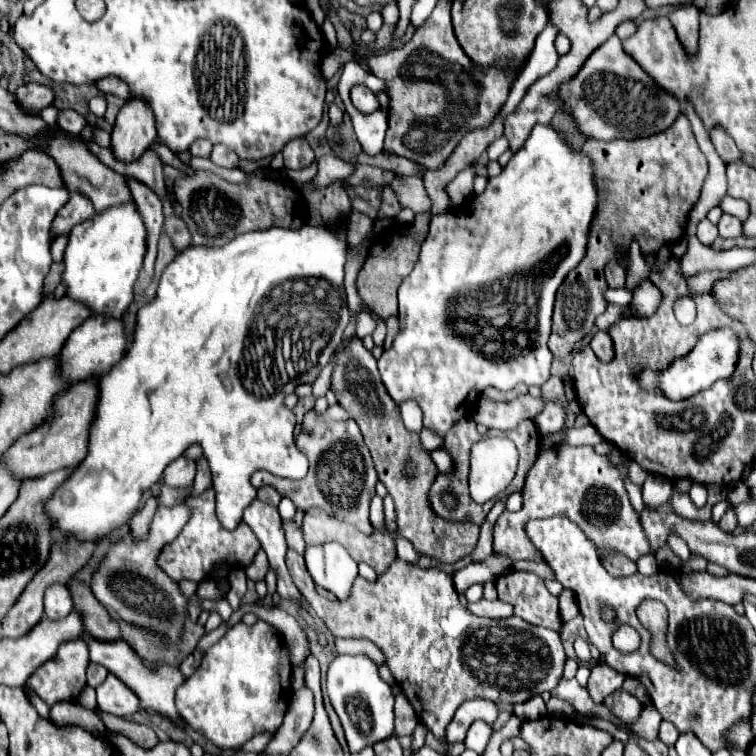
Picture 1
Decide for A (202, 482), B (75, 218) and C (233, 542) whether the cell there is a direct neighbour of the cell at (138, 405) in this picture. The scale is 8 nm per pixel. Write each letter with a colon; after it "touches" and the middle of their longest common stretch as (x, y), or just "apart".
A: touches (209, 470)
B: apart
C: touches (217, 516)

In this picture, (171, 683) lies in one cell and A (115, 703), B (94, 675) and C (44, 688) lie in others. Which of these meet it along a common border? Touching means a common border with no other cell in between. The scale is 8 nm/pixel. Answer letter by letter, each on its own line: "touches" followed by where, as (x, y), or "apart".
A: touches (127, 687)
B: touches (100, 665)
C: touches (86, 646)

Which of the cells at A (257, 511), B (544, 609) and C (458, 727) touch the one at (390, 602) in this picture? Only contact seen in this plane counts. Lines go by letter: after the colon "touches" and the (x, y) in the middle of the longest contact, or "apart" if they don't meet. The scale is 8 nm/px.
A: touches (291, 576)
B: touches (535, 625)
C: touches (461, 704)

